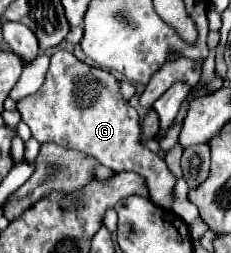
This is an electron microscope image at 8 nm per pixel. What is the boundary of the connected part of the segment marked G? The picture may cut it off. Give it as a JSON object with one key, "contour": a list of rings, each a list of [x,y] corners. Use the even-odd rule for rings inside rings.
{"contour":[[[58,50],[50,58],[50,68],[42,90],[22,98],[18,102],[18,112],[40,144],[52,142],[64,148],[86,152],[96,156],[102,166],[108,166],[116,172],[130,170],[144,174],[150,188],[150,200],[162,208],[172,206],[176,178],[170,174],[166,162],[158,154],[150,152],[138,142],[138,112],[122,98],[120,82],[110,72],[92,68],[80,62],[74,54]]]}

